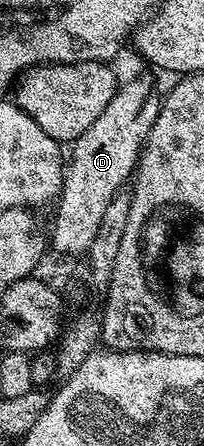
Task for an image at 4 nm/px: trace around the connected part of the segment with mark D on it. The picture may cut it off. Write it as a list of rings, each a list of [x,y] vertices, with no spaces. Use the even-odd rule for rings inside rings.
[[[137,75],[126,83],[124,80],[111,97],[111,105],[107,105],[95,120],[95,125],[73,140],[73,156],[68,156],[65,180],[55,203],[57,216],[53,219],[53,235],[51,231],[52,250],[54,247],[72,257],[80,257],[89,250],[95,233],[99,233],[103,212],[111,205],[111,197],[134,178],[151,125],[155,125],[155,117],[159,117],[161,101],[162,96],[153,88],[151,76]]]

